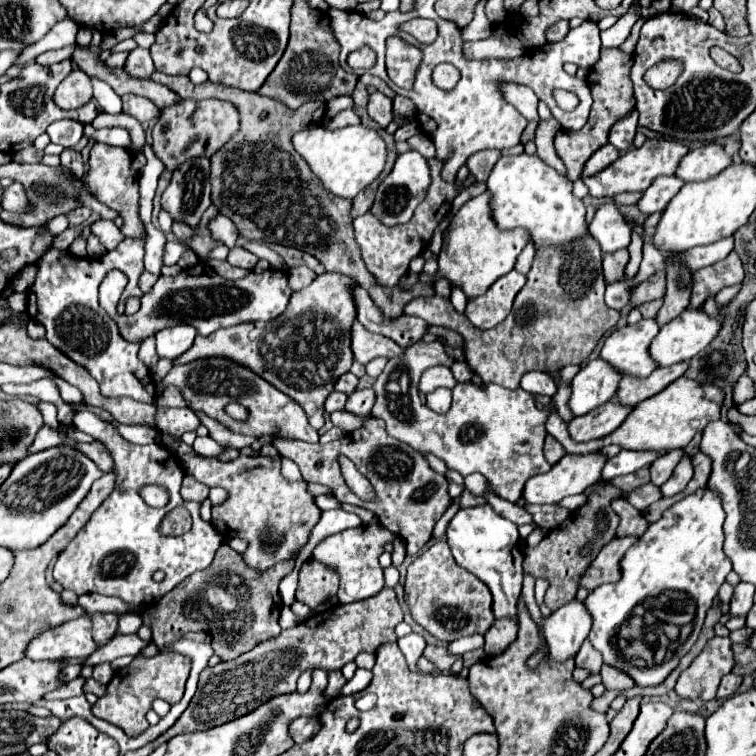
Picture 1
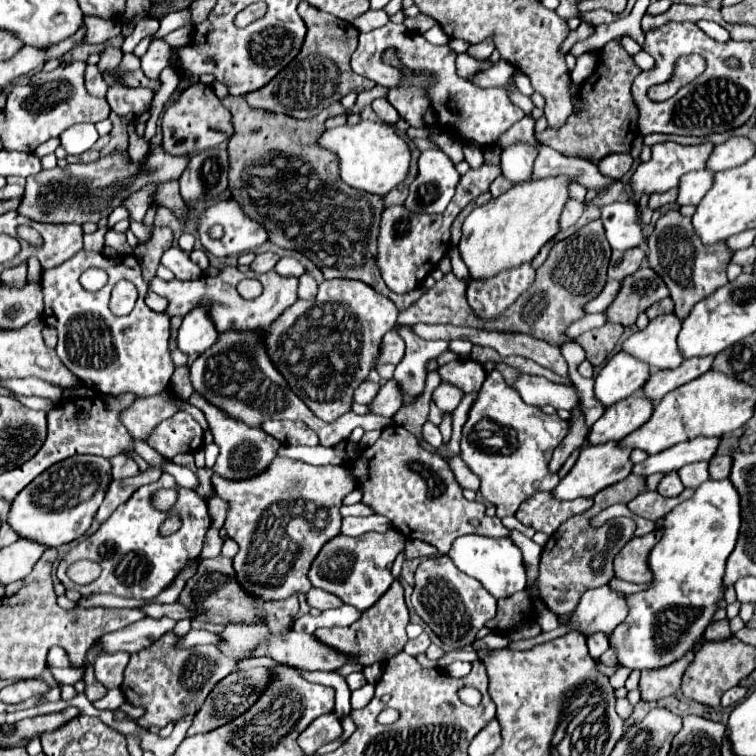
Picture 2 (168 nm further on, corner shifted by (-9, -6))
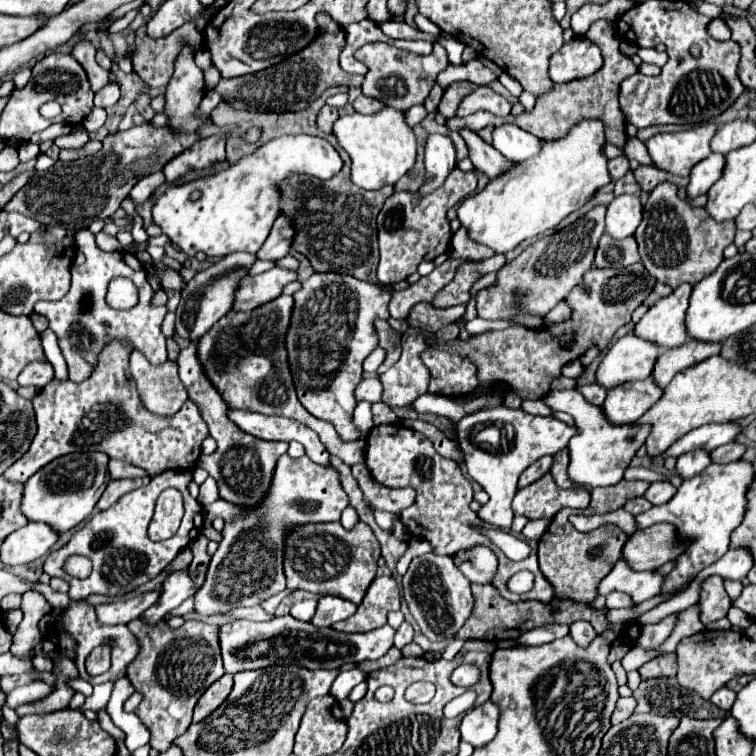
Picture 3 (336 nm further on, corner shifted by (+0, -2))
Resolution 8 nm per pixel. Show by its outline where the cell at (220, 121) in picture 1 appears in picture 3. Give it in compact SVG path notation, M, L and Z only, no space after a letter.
M184 44L174 64L174 76L166 88L166 114L170 116L170 128L200 130L206 124L208 118L196 120L192 116L204 90L204 74L194 62L194 50Z

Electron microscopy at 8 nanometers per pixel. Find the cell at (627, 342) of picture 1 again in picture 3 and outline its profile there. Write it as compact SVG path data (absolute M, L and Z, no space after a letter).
M682 284L670 296L658 300L652 308L648 308L648 312L636 324L634 334L640 334L642 338L658 346L666 346L666 348L682 346L688 340L684 318L686 318L690 292L692 286Z

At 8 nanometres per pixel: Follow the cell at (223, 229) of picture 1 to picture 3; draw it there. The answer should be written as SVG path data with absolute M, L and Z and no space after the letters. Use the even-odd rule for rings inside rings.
M306 134L280 136L212 176L168 186L166 192L154 200L152 220L188 258L194 258L198 252L204 252L208 258L228 256L232 252L258 252L280 214L282 182L292 176L328 180L340 172L342 164L340 154L324 138ZM194 190L202 192L198 202L190 202Z

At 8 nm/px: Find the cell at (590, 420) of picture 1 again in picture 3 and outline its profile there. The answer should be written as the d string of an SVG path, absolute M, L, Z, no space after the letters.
M654 378L634 380L608 390L602 408L612 424L630 424L636 422L660 398L662 388L656 386Z

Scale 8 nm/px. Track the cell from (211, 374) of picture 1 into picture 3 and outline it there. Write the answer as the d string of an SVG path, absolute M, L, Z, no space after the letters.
M282 294L248 312L230 310L230 314L222 318L222 322L216 322L204 334L204 338L200 338L198 356L206 370L206 376L220 390L228 406L254 410L260 414L278 414L298 420L304 426L312 428L318 434L320 442L326 446L326 450L332 456L338 456L344 464L354 466L358 462L364 462L366 440L342 442L334 426L330 426L330 422L318 422L318 418L306 414L306 408L296 398L294 382L290 376L286 342L282 350L282 338L286 340L286 332L292 320L292 308L294 308L294 298Z

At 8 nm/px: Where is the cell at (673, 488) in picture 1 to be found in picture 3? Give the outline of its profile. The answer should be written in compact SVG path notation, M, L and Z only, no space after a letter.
M694 450L694 452L686 452L682 456L678 456L676 462L676 470L682 478L692 478L696 474L700 474L708 464L710 464L710 452L706 450Z

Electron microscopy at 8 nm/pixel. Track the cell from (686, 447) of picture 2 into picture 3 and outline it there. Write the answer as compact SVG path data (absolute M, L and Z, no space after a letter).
M712 422L712 424L704 424L702 428L696 428L696 430L692 430L690 434L682 436L674 446L670 446L668 452L660 454L660 456L654 458L654 460L656 460L658 464L662 464L664 458L668 458L668 456L678 458L678 456L684 454L684 452L698 450L698 448L704 448L704 450L712 452L714 448L732 442L740 432L742 432L742 428L740 428L738 422L722 422L722 424L714 424L714 422Z

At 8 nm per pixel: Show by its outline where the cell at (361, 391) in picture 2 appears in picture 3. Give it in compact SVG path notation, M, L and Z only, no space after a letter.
M378 376L364 378L364 380L358 384L356 398L358 398L358 400L368 400L368 402L380 402L380 400L382 400L382 382L378 380Z

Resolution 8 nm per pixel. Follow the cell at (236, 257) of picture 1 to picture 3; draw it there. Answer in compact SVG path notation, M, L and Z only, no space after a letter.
M280 214L272 226L270 236L266 238L266 242L262 244L262 248L258 250L258 258L260 260L280 260L284 256L288 256L292 240L296 236L292 218L288 218L286 214Z

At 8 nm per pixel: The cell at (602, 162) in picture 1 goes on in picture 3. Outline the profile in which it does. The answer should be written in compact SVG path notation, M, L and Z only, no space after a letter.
M620 156L620 158L612 158L610 164L608 164L608 170L610 170L610 176L612 180L620 180L628 170L630 170L630 164L628 164L628 158L626 156Z

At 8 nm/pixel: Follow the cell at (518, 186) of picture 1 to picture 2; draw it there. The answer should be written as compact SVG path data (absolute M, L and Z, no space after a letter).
M515 144L501 152L501 170L503 176L513 184L531 182L533 178L533 164L537 158L537 150L527 144Z

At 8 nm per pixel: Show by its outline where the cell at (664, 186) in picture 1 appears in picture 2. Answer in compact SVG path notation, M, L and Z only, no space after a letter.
M697 170L689 172L681 178L679 182L679 196L677 196L677 206L685 204L699 204L701 198L707 194L711 188L711 178L713 174L709 170Z

